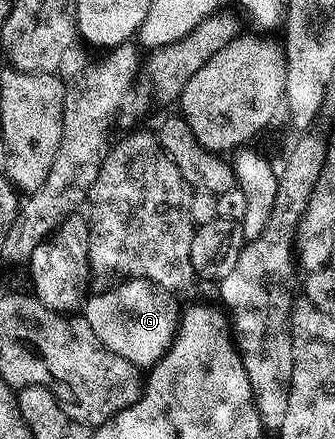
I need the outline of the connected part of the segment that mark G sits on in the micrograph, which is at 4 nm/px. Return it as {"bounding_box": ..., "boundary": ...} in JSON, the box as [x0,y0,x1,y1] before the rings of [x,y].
{"bounding_box":[83,279,181,369],"boundary":[[[146,279],[124,280],[121,284],[109,291],[99,295],[92,294],[84,304],[83,317],[91,326],[102,345],[111,350],[124,360],[131,361],[139,369],[149,369],[159,362],[164,355],[169,352],[176,340],[180,328],[181,305],[178,305],[178,299],[172,292],[153,282],[147,282]]]}

